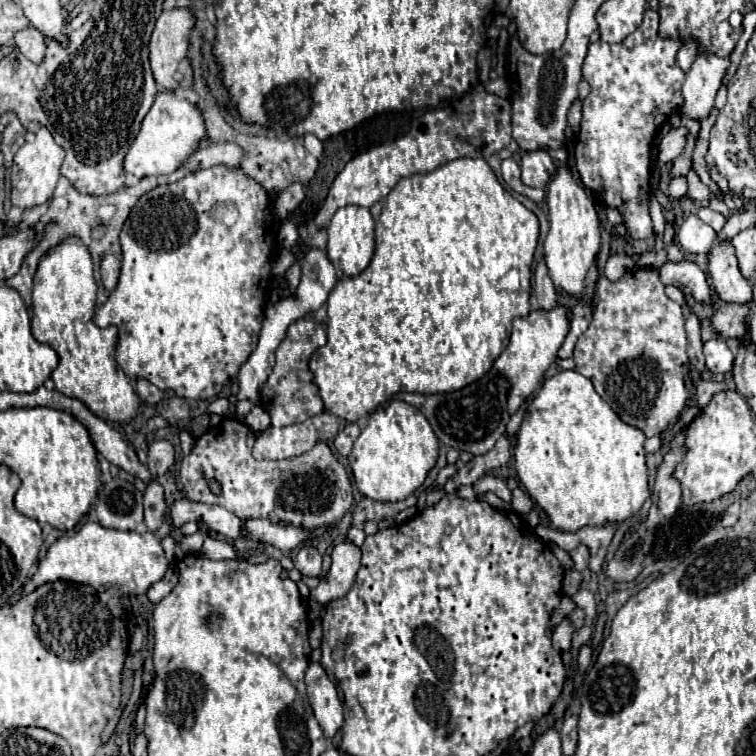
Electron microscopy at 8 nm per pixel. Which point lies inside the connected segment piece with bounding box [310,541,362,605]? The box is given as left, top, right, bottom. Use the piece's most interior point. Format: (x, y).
(346, 556)

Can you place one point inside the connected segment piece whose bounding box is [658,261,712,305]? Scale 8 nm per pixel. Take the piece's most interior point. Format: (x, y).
(686, 274)

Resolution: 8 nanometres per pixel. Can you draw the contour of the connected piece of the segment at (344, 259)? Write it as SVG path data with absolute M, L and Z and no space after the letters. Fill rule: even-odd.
M346 205L338 209L328 225L328 259L330 263L340 269L348 277L360 275L368 263L372 261L374 255L374 219L368 209L356 207L356 205Z

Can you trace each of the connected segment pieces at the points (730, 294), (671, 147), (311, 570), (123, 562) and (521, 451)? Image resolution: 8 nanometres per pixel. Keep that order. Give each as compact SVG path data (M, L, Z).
M716 239L710 257L708 273L712 277L718 297L726 303L748 303L752 297L752 283L742 277L738 269L738 259L734 257L734 247L730 241Z
M678 127L678 129L672 129L664 139L662 139L662 143L658 145L658 161L662 161L662 163L670 163L670 161L674 161L680 153L682 153L682 149L684 149L684 145L686 145L686 133L688 133L688 129L686 127Z
M302 547L294 563L296 563L296 569L306 577L318 577L322 571L322 557L314 547Z
M86 521L76 531L76 537L62 537L48 549L46 557L38 563L36 575L24 585L24 593L34 591L48 581L66 579L90 585L98 591L116 587L126 595L144 595L152 583L164 577L166 571L168 559L160 541L150 531L140 535L136 531L118 531L102 527L96 521Z
M558 371L552 379L544 381L536 393L536 397L532 399L532 403L528 405L528 411L524 415L524 421L520 425L520 431L516 435L516 447L514 447L514 459L516 459L516 471L520 477L520 483L526 487L528 495L546 511L546 515L550 517L550 521L554 523L554 527L574 533L584 525L616 525L622 523L630 517L634 517L640 507L644 505L644 501L650 497L648 491L648 471L646 471L646 451L644 451L644 433L640 429L634 429L632 425L626 425L612 409L610 405L594 391L592 381L586 379L584 375L576 373L576 371Z

